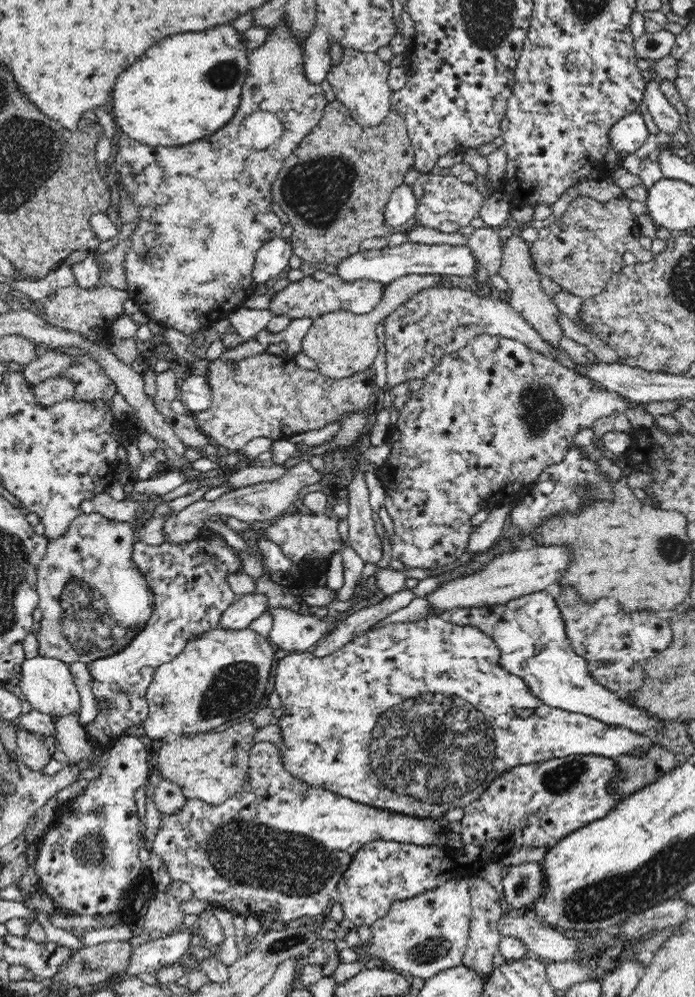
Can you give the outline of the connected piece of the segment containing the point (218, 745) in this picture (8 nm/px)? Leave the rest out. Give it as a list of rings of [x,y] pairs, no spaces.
[[[246,719],[222,732],[206,732],[165,740],[162,748],[158,750],[158,756],[156,756],[157,770],[160,771],[163,778],[175,782],[182,789],[182,793],[187,799],[198,799],[214,806],[222,804],[228,797],[240,792],[247,783],[250,751],[255,744],[253,741],[254,734],[258,731],[252,722],[252,719]]]

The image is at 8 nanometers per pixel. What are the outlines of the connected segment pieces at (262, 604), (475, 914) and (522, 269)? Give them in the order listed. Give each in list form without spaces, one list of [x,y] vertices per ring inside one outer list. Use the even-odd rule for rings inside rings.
[[[252,593],[236,596],[235,601],[228,606],[228,610],[220,616],[217,628],[228,630],[243,630],[261,614],[268,611],[268,599],[265,595]]]
[[[472,877],[469,879],[469,894],[471,897],[471,923],[469,924],[468,942],[461,958],[464,964],[475,970],[481,978],[489,978],[495,969],[492,965],[492,958],[498,953],[500,939],[503,937],[496,928],[497,920],[504,916],[500,907],[498,892],[484,878]]]
[[[516,232],[507,239],[501,240],[502,251],[502,268],[498,275],[502,277],[508,288],[510,296],[508,299],[509,305],[526,319],[526,322],[553,348],[559,348],[560,338],[562,338],[563,330],[558,321],[560,309],[554,303],[554,299],[550,297],[541,286],[540,275],[532,264],[530,247],[526,241],[522,239]]]

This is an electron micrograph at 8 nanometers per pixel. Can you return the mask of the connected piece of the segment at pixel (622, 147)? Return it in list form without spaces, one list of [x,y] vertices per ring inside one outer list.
[[[634,111],[620,118],[612,125],[610,147],[616,152],[636,152],[650,136],[640,111]]]

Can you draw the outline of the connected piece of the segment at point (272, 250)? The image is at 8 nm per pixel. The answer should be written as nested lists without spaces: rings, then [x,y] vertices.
[[[276,237],[256,251],[252,281],[257,285],[270,285],[289,269],[288,260],[293,255],[288,239]]]

